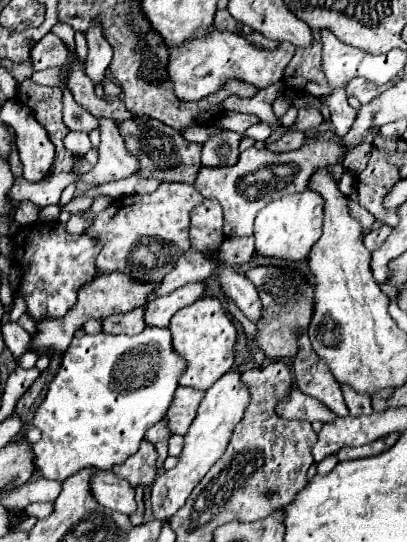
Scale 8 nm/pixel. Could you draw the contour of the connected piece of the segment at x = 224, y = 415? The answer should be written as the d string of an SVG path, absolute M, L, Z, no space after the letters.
M232 368L230 372L226 372L214 386L206 390L206 396L200 402L198 414L186 432L186 442L184 442L180 462L172 470L158 474L152 484L154 518L168 520L178 512L180 506L184 506L184 500L190 496L192 488L206 476L212 464L216 464L216 460L220 460L220 456L226 452L228 442L232 438L232 430L242 420L248 408L248 402L250 402L250 392L242 382L242 372L238 368Z

